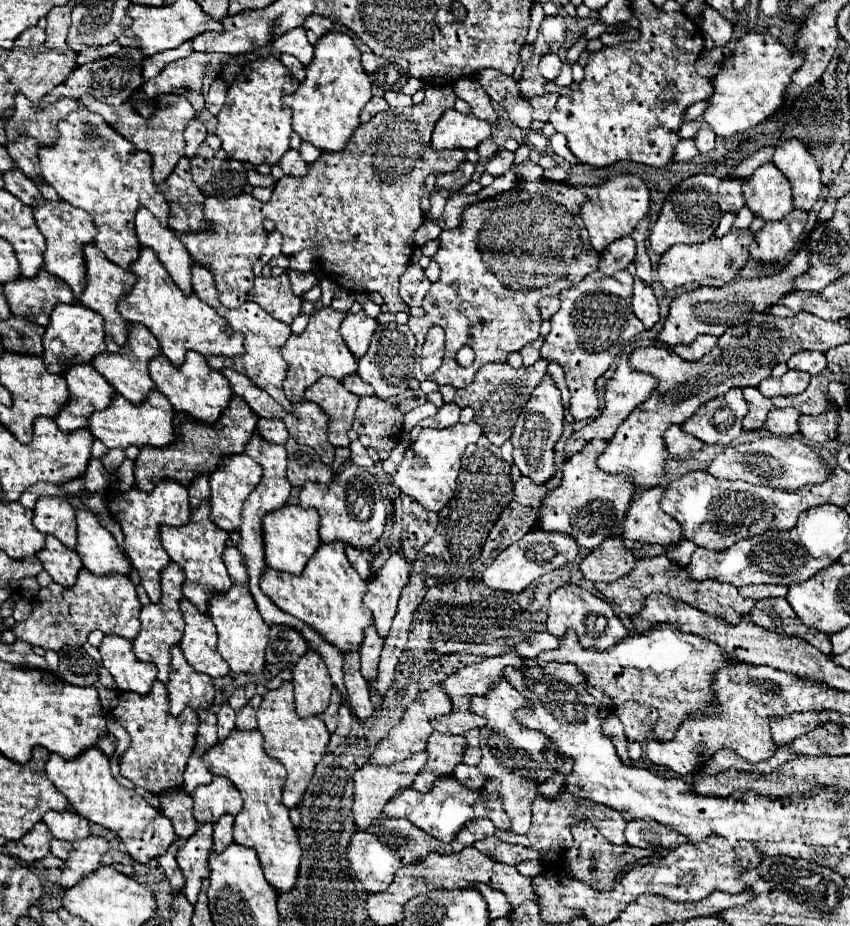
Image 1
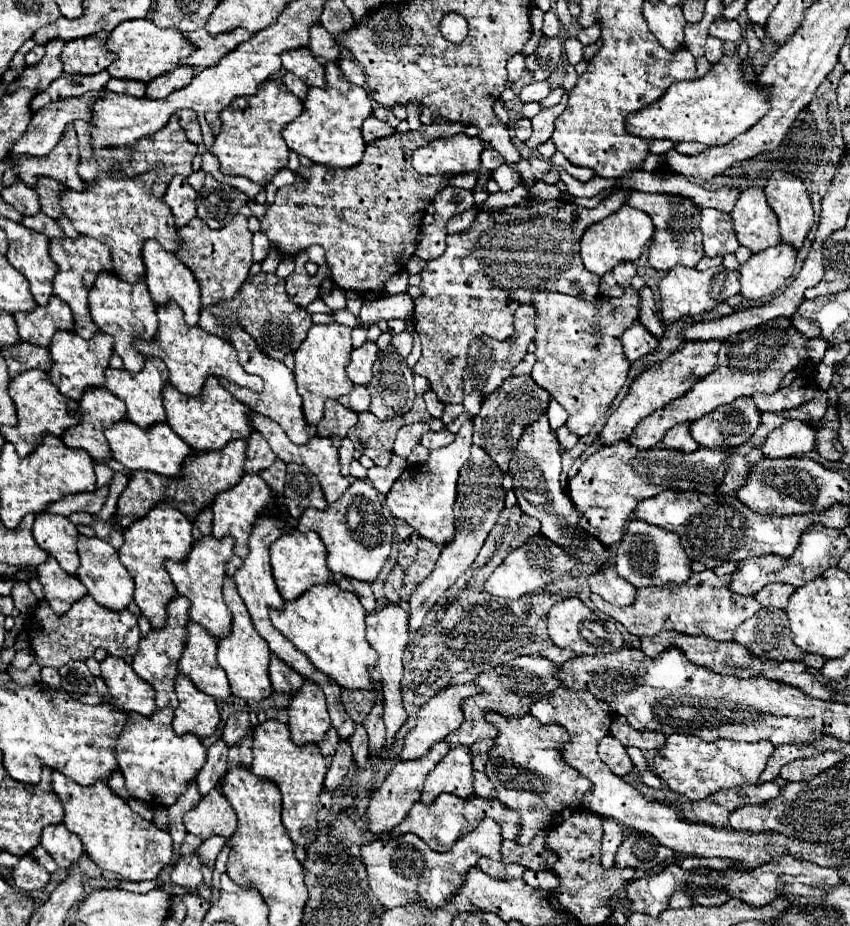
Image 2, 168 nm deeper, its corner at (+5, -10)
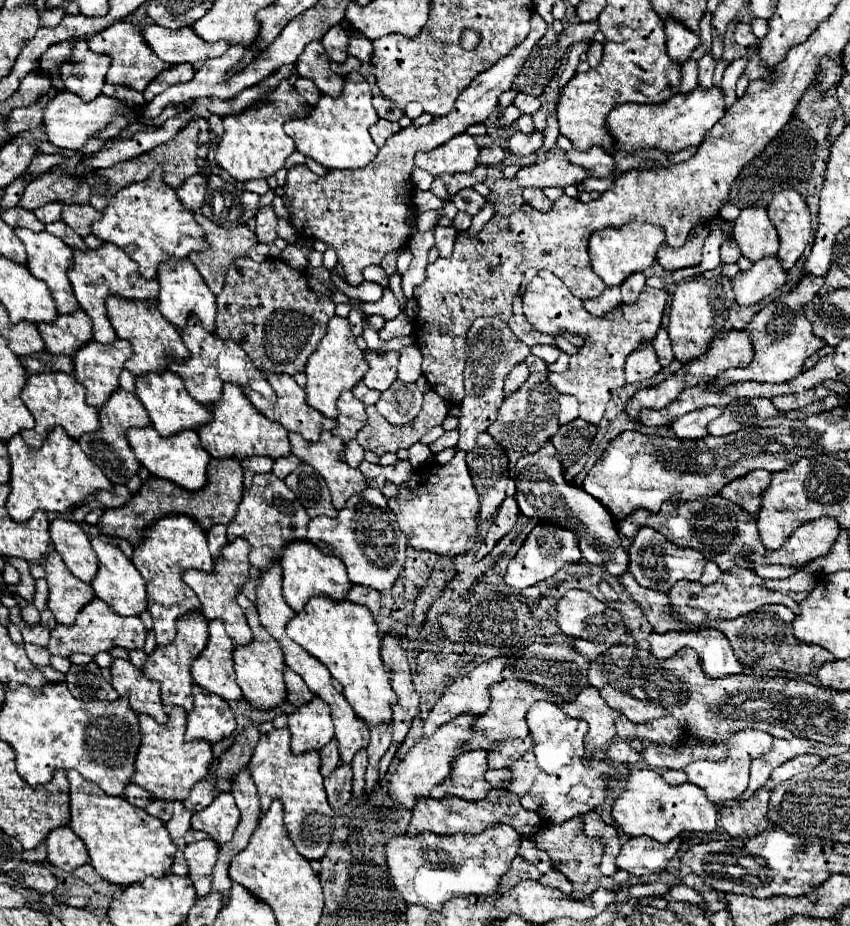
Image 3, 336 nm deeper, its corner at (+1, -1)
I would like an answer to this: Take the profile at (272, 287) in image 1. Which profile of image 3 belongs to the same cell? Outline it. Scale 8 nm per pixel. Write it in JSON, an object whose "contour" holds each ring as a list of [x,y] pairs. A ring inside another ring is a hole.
{"contour":[[[239,258],[229,266],[223,292],[217,296],[215,334],[219,338],[237,342],[249,354],[249,358],[259,370],[269,370],[277,374],[285,372],[293,376],[295,372],[305,368],[309,354],[317,348],[317,342],[325,336],[327,322],[335,316],[333,308],[335,304],[329,298],[319,296],[307,288],[303,272],[289,268],[283,260],[267,258],[263,262],[255,262],[251,258]]]}

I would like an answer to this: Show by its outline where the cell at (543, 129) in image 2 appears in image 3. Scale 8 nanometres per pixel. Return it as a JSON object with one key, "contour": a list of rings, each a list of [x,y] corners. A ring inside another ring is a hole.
{"contour":[[[515,132],[509,140],[509,150],[513,154],[519,154],[519,156],[529,156],[533,154],[535,150],[541,148],[545,140],[545,134],[543,132],[533,132],[533,134],[523,134],[523,132]]]}

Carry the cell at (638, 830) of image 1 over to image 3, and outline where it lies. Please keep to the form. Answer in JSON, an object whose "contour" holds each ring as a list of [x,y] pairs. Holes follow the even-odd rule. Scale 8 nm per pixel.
{"contour":[[[649,836],[629,838],[617,856],[617,868],[627,870],[633,876],[649,876],[667,868],[669,860],[681,850],[681,840],[673,838],[669,844],[661,844]]]}

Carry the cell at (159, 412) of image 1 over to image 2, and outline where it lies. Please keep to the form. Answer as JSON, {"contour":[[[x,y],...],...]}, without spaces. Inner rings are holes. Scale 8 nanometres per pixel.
{"contour":[[[119,421],[105,431],[105,437],[113,451],[113,457],[131,471],[143,469],[161,473],[165,477],[181,477],[181,465],[193,453],[193,449],[177,433],[173,433],[167,423],[157,423],[149,429],[141,429],[131,421]]]}

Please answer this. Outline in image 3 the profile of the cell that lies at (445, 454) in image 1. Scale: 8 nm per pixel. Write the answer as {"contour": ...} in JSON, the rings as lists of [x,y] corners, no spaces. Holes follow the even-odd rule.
{"contour":[[[455,450],[455,456],[447,464],[435,464],[429,470],[415,472],[397,490],[397,496],[387,502],[397,516],[401,532],[409,538],[413,548],[445,556],[459,556],[473,550],[473,544],[479,538],[479,526],[475,524],[479,498],[471,482],[463,450]]]}

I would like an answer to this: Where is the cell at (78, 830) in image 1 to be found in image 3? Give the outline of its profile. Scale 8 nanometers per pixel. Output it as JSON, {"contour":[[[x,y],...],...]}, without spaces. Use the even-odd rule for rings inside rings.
{"contour":[[[59,826],[59,828],[51,830],[45,844],[47,844],[49,860],[59,870],[73,872],[77,866],[81,866],[89,860],[83,840],[69,826]]]}

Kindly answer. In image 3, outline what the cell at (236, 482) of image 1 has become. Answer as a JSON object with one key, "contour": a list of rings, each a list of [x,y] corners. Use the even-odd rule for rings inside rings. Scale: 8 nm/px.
{"contour":[[[267,472],[267,474],[259,474],[253,486],[243,492],[243,498],[237,506],[237,514],[233,522],[229,522],[227,526],[227,538],[229,540],[237,536],[245,538],[251,544],[251,552],[249,552],[251,566],[259,570],[267,570],[271,560],[281,556],[285,542],[307,538],[307,522],[309,516],[305,508],[297,502],[295,494],[285,486],[281,478],[277,478],[273,472]]]}

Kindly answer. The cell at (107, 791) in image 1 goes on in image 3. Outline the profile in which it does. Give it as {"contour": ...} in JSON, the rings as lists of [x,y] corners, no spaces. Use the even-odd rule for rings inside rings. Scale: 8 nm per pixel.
{"contour":[[[75,770],[67,772],[71,784],[71,822],[75,834],[81,836],[89,850],[91,866],[105,880],[129,886],[145,880],[147,876],[161,878],[171,870],[177,846],[173,844],[165,822],[149,816],[143,808],[131,806],[123,796],[113,798],[105,794],[97,784],[81,778]]]}

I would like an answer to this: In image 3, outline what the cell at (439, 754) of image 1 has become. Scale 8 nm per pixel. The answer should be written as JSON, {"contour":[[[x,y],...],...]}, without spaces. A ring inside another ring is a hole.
{"contour":[[[471,750],[469,754],[461,754],[457,762],[453,762],[453,774],[431,790],[431,798],[443,796],[459,796],[465,800],[479,800],[485,798],[491,786],[485,782],[487,770],[487,752],[485,750]]]}

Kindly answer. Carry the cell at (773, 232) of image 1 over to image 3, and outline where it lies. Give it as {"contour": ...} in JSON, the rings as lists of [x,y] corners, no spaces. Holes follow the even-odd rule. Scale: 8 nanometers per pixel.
{"contour":[[[777,256],[761,258],[761,262],[755,262],[749,270],[739,272],[733,278],[735,300],[741,306],[757,304],[759,300],[767,298],[777,288],[781,288],[785,280],[787,280],[787,270],[781,266],[781,260]]]}

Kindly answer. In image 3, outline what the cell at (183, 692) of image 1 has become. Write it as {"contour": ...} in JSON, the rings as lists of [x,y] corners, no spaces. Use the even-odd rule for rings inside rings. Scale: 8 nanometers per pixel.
{"contour":[[[195,692],[193,710],[187,714],[187,740],[217,742],[235,730],[235,716],[229,704],[217,694]]]}

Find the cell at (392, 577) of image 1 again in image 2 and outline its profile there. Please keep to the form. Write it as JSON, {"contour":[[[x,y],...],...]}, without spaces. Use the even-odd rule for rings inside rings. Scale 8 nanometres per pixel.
{"contour":[[[387,605],[385,609],[379,609],[371,615],[367,615],[367,641],[377,651],[377,671],[381,673],[383,681],[383,721],[387,727],[387,741],[385,749],[389,749],[395,741],[395,733],[401,729],[401,725],[407,721],[407,713],[403,709],[401,699],[401,679],[403,679],[403,649],[409,639],[409,615],[401,605]]]}

